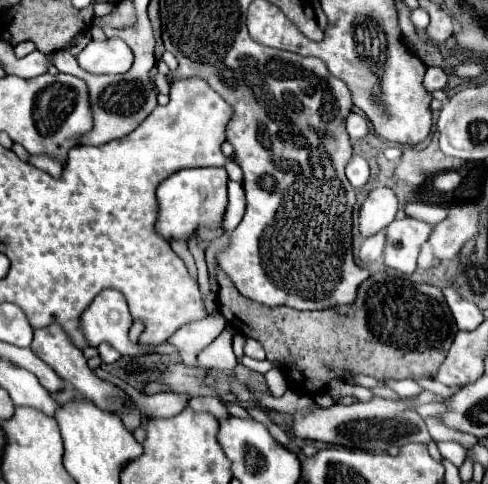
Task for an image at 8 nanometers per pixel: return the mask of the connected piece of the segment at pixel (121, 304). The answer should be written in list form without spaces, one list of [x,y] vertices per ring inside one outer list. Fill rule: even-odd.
[[[104,289],[82,315],[82,329],[92,347],[110,343],[122,355],[146,355],[154,345],[130,343],[128,331],[132,327],[132,315],[126,297],[116,289]]]

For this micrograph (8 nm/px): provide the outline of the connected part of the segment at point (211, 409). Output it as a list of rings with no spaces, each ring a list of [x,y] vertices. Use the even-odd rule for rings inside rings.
[[[194,397],[194,399],[190,399],[190,401],[188,401],[188,405],[186,405],[186,407],[194,409],[194,411],[208,411],[208,413],[216,413],[216,415],[218,415],[218,419],[222,419],[224,415],[228,417],[226,405],[224,405],[220,399],[216,399],[216,397]]]

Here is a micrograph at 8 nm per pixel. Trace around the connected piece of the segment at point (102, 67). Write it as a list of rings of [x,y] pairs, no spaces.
[[[104,39],[104,41],[90,41],[84,51],[78,55],[80,67],[90,73],[126,73],[132,63],[134,55],[132,49],[122,39]]]

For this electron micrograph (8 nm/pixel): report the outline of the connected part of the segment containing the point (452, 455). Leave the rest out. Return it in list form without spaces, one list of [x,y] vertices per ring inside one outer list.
[[[454,441],[438,443],[438,449],[440,449],[442,457],[452,461],[456,467],[462,467],[462,463],[466,461],[466,449],[460,443],[454,443]]]

